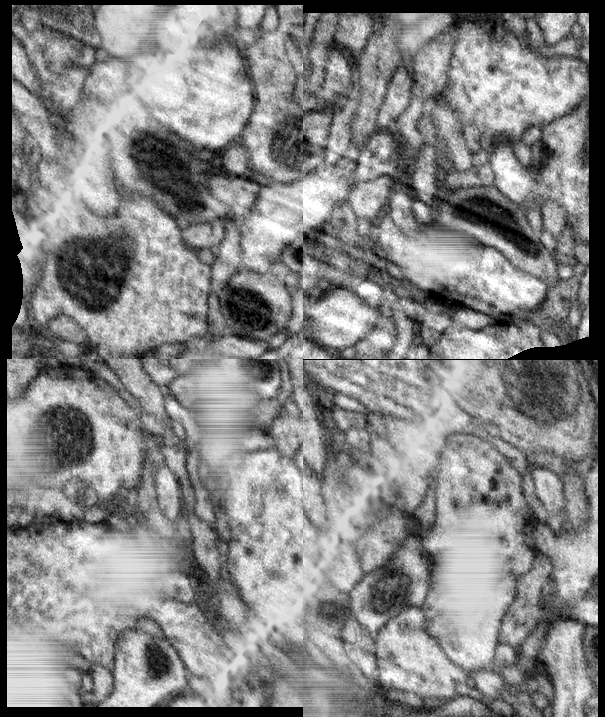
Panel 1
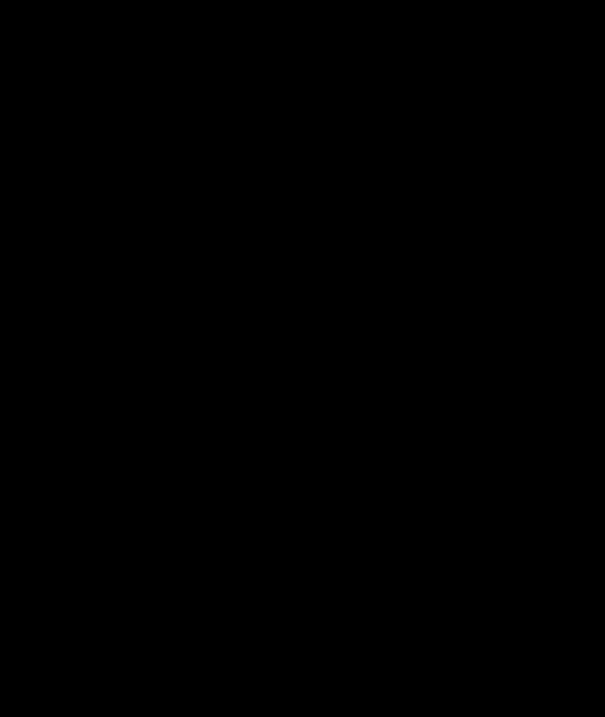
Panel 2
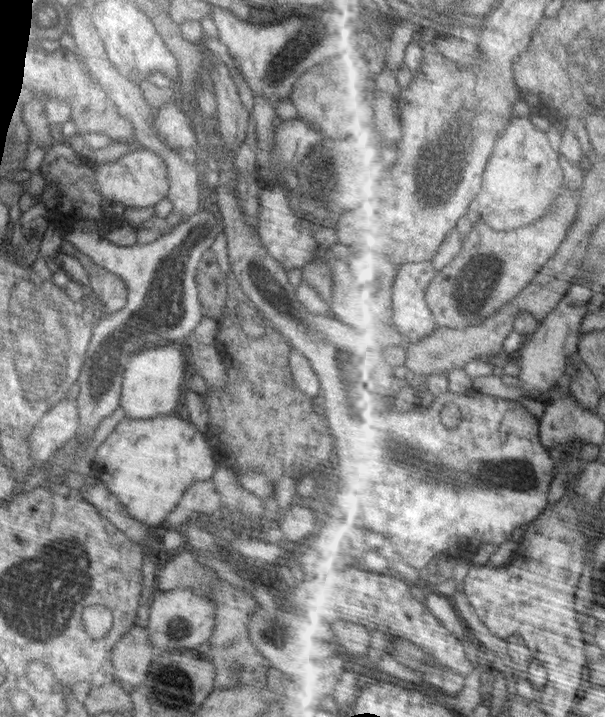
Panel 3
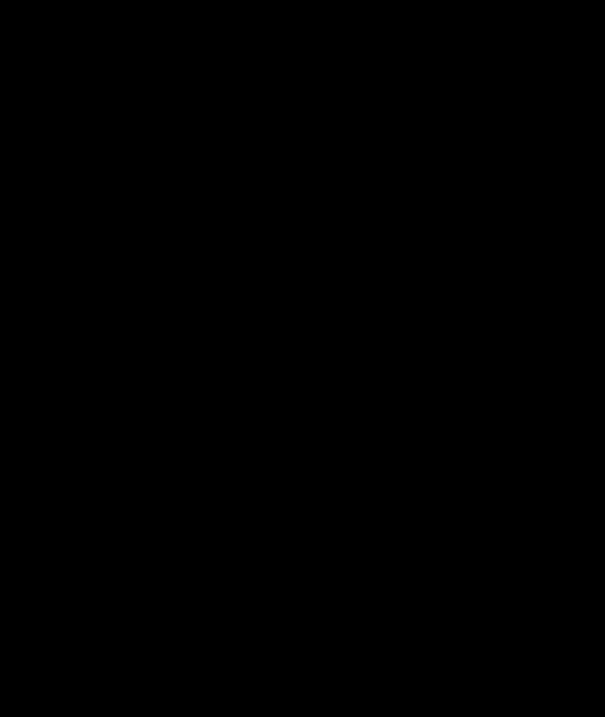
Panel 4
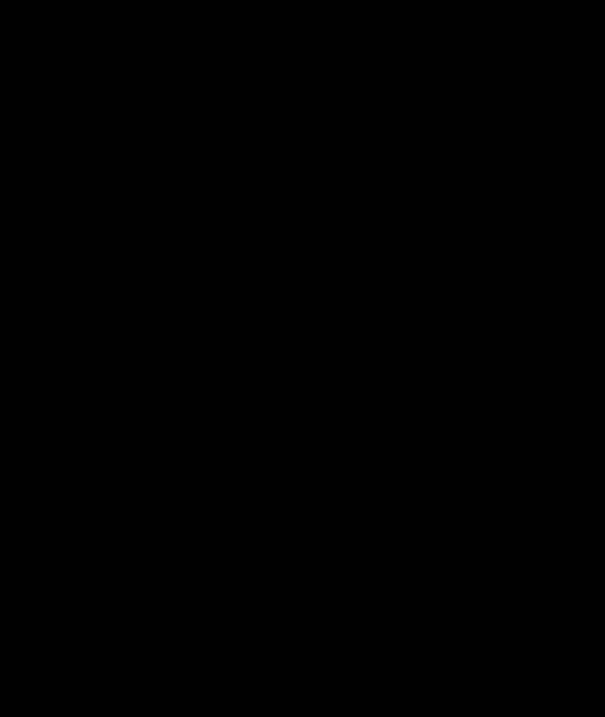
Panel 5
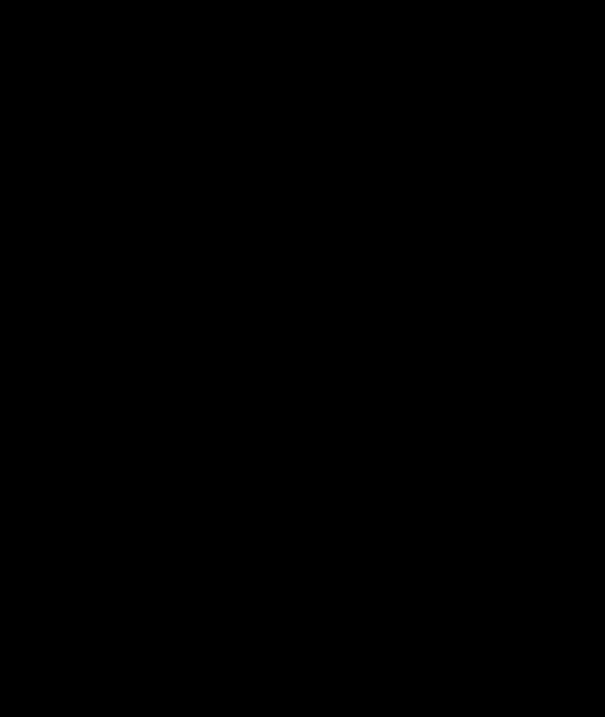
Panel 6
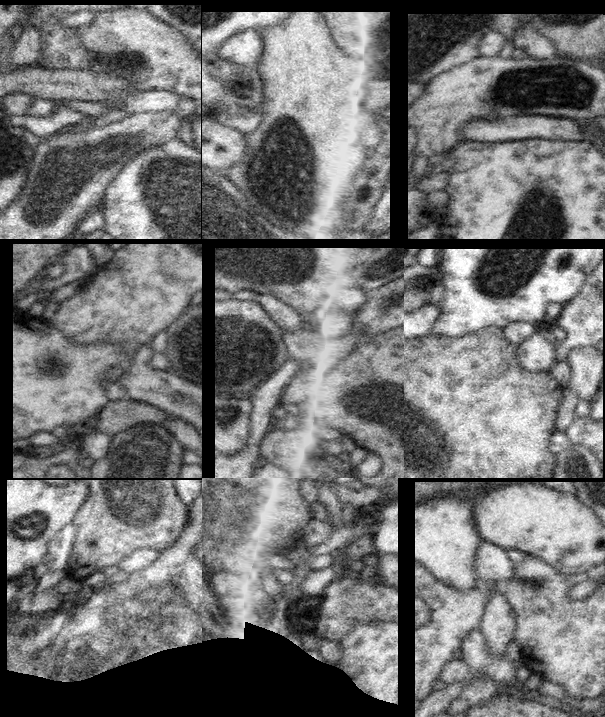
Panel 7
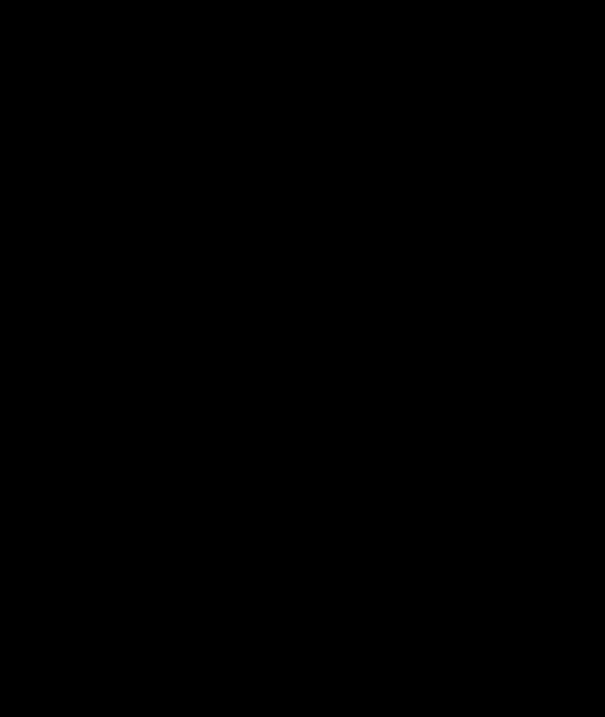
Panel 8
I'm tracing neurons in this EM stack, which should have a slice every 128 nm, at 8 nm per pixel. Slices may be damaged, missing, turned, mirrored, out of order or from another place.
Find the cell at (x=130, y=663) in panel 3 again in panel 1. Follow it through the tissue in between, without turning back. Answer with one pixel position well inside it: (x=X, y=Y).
(x=230, y=260)

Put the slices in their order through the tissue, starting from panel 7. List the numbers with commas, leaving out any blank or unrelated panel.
7, 3, 1

